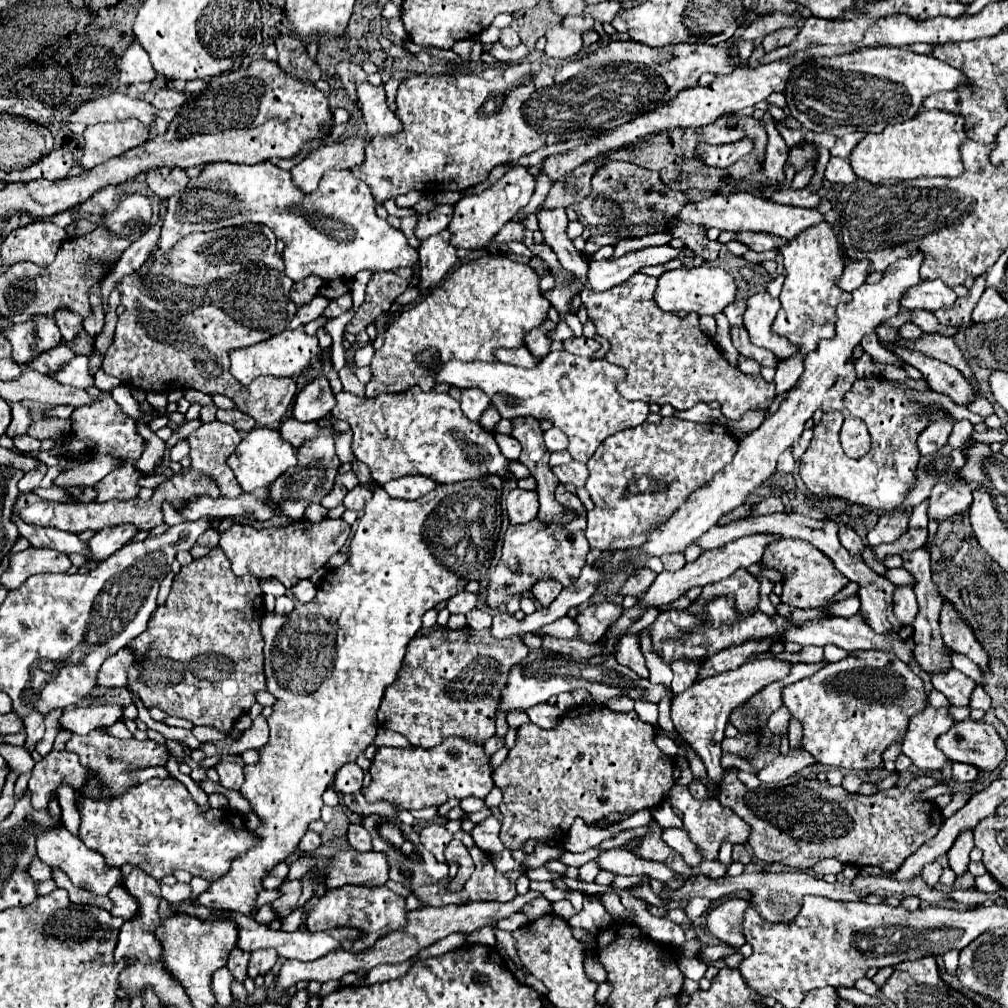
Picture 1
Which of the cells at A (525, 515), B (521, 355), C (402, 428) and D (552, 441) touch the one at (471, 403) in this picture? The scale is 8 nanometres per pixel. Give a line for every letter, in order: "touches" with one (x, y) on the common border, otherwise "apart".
A: apart
B: apart
C: touches (465, 414)
D: apart

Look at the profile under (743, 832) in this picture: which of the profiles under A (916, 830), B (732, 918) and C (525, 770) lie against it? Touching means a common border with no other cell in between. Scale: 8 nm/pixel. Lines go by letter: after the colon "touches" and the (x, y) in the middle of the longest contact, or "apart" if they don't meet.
A: touches (737, 815)
B: apart
C: touches (669, 790)

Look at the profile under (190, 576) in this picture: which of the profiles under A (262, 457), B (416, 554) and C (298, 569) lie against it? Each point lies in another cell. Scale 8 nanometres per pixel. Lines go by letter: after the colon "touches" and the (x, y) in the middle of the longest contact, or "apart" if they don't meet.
A: apart
B: touches (262, 651)
C: touches (231, 566)

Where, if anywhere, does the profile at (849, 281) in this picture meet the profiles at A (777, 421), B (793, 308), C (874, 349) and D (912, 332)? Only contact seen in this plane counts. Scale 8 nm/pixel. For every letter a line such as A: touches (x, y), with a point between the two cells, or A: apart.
A: touches (858, 287)
B: touches (838, 277)
C: apart
D: apart

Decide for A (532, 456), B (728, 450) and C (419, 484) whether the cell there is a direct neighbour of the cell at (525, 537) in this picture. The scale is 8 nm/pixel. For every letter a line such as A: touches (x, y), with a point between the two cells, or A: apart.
A: touches (561, 507)
B: touches (585, 530)
C: apart

